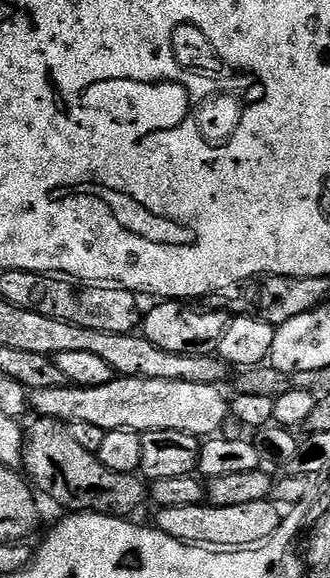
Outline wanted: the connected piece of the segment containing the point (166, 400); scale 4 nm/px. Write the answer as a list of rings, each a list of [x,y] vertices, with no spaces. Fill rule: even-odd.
[[[116,377],[100,387],[68,385],[57,389],[41,389],[30,392],[29,407],[36,416],[57,419],[68,425],[89,421],[101,430],[160,431],[177,429],[177,433],[189,433],[211,437],[226,419],[229,419],[229,399],[219,392],[214,383],[186,383],[180,379],[141,379]]]

